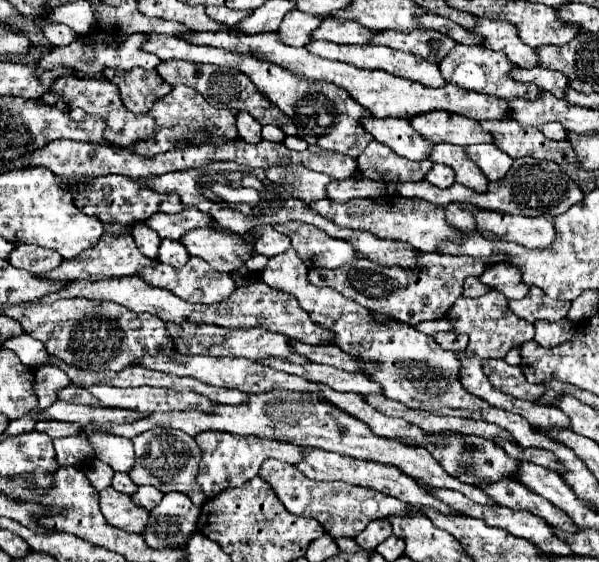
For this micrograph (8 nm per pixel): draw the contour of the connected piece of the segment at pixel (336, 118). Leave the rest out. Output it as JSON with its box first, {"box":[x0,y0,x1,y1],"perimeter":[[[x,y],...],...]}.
{"box":[142,34,374,158],"perimeter":[[[150,34],[148,40],[142,44],[146,52],[156,54],[160,60],[186,60],[186,62],[196,62],[196,64],[214,64],[214,66],[226,66],[244,72],[256,86],[258,90],[274,102],[298,128],[298,138],[306,140],[308,144],[316,144],[326,150],[334,150],[340,154],[346,154],[350,158],[358,158],[362,154],[362,148],[366,148],[374,136],[366,130],[362,130],[362,118],[370,116],[362,106],[346,94],[340,86],[334,86],[332,82],[310,82],[304,78],[298,78],[296,74],[290,74],[290,70],[282,70],[282,66],[274,66],[272,62],[260,60],[260,58],[250,58],[248,54],[232,54],[226,50],[210,48],[210,46],[194,46],[186,42],[184,38],[170,38],[162,34]]]}

